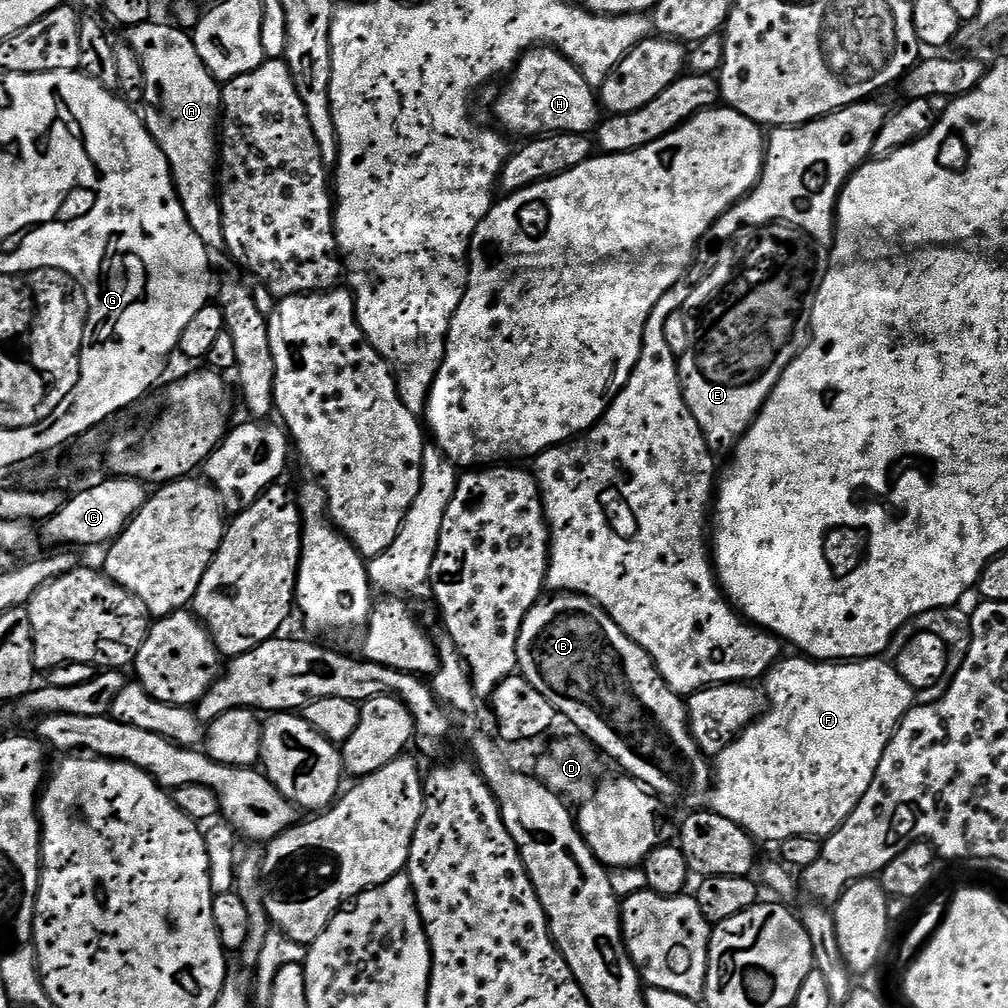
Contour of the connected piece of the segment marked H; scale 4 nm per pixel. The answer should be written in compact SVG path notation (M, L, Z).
M533 46L520 57L507 80L508 85L501 90L500 97L496 100L496 120L505 133L513 132L516 136L524 136L520 138L539 138L557 132L588 134L602 119L602 105L598 99L597 89L586 82L578 66L571 64L564 55L551 46Z

